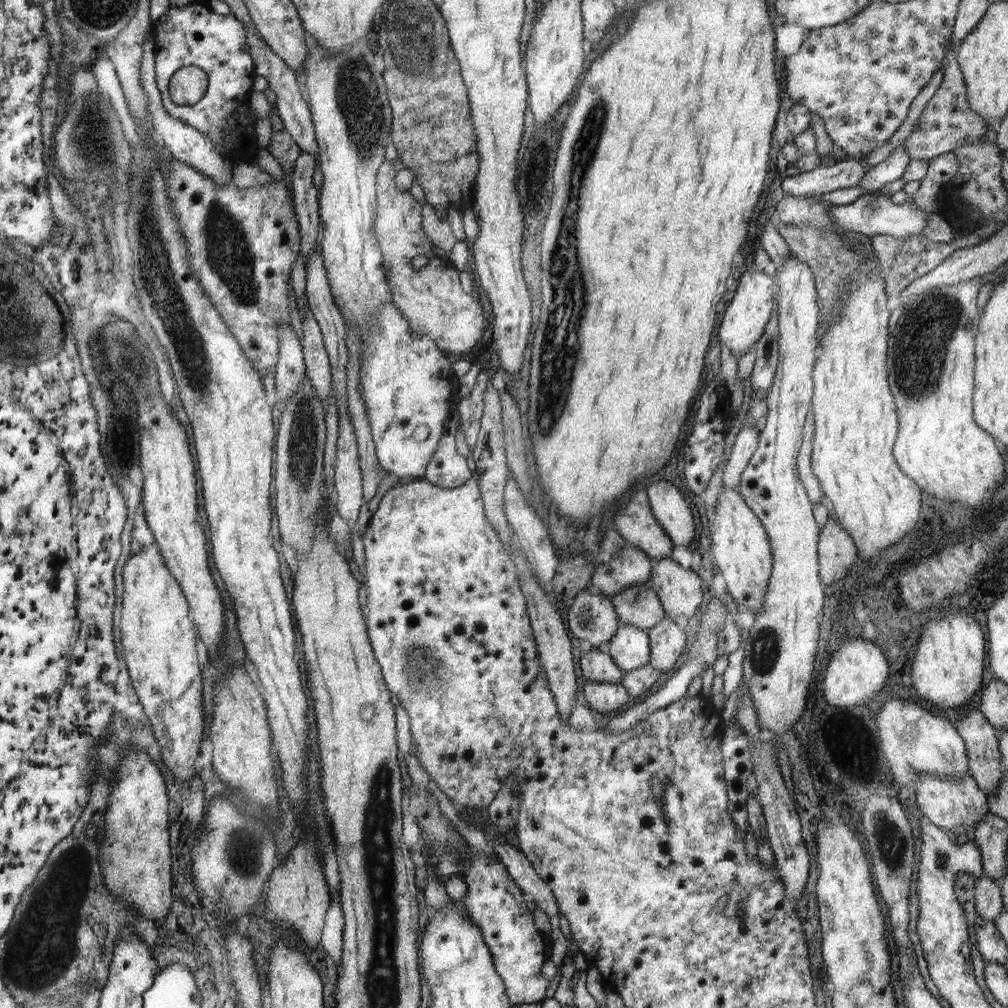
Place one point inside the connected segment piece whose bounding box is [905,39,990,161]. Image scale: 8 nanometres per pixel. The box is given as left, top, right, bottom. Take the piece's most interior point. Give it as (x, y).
(947, 121)

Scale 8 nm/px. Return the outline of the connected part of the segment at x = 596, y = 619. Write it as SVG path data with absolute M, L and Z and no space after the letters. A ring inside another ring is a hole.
M594 590L580 591L568 609L568 628L576 638L588 640L593 648L605 648L618 628L616 609L610 598Z

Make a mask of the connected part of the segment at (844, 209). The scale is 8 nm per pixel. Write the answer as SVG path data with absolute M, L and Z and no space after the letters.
M867 193L858 197L856 201L846 205L832 205L829 208L831 220L840 230L856 232L872 237L876 234L890 234L897 240L907 240L911 235L921 234L927 225L930 212L920 210L911 203L895 204L886 198Z

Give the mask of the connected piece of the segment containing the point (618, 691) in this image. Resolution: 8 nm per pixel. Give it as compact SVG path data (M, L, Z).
M586 679L582 690L589 708L599 717L620 710L630 700L629 689L624 688L622 683L592 682Z

